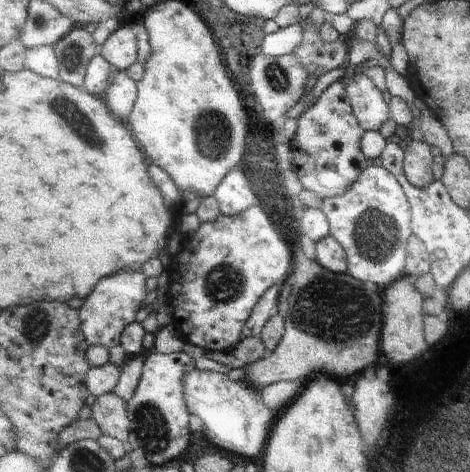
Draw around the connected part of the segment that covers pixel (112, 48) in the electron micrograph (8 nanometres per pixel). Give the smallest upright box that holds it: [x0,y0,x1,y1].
[99,25,137,71]

